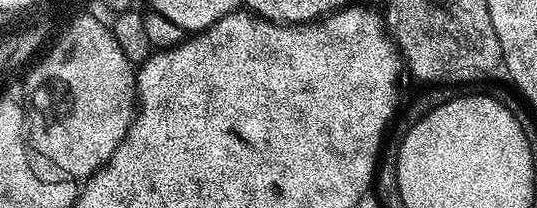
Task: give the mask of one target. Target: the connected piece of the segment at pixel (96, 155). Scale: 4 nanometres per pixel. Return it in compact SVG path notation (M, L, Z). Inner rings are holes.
M95 16L74 17L70 23L71 32L67 30L67 37L63 38L59 36L55 40L56 44L48 50L47 57L28 74L27 104L25 103L25 108L29 113L29 140L33 145L34 151L36 148L45 159L52 160L63 171L60 173L64 177L74 178L76 181L83 182L86 181L88 176L94 174L98 168L104 168L107 165L113 150L117 150L117 146L121 146L121 142L125 138L132 120L135 118L137 111L137 68L136 65L129 62L129 58L125 58L121 46L117 46L117 38L111 33L110 27L106 23L103 25Z

